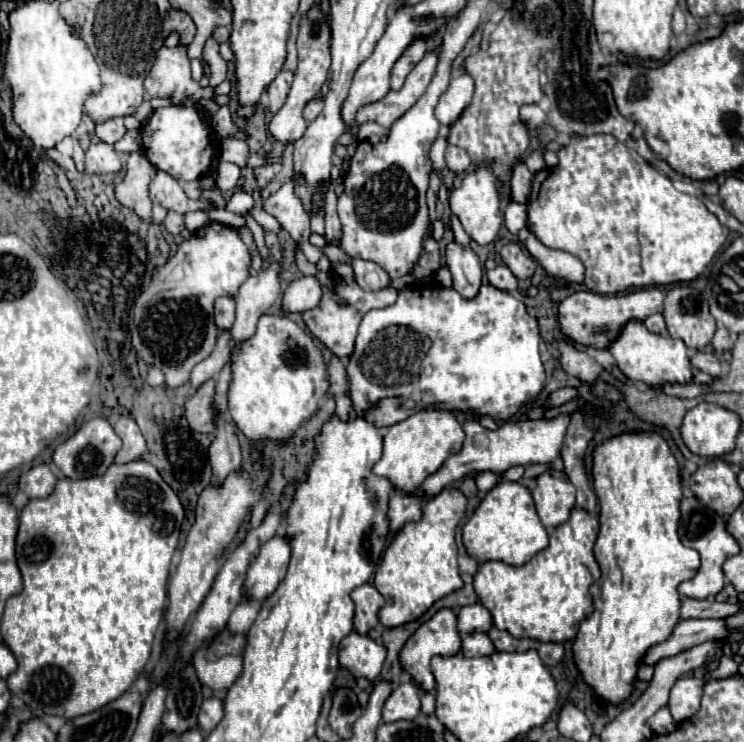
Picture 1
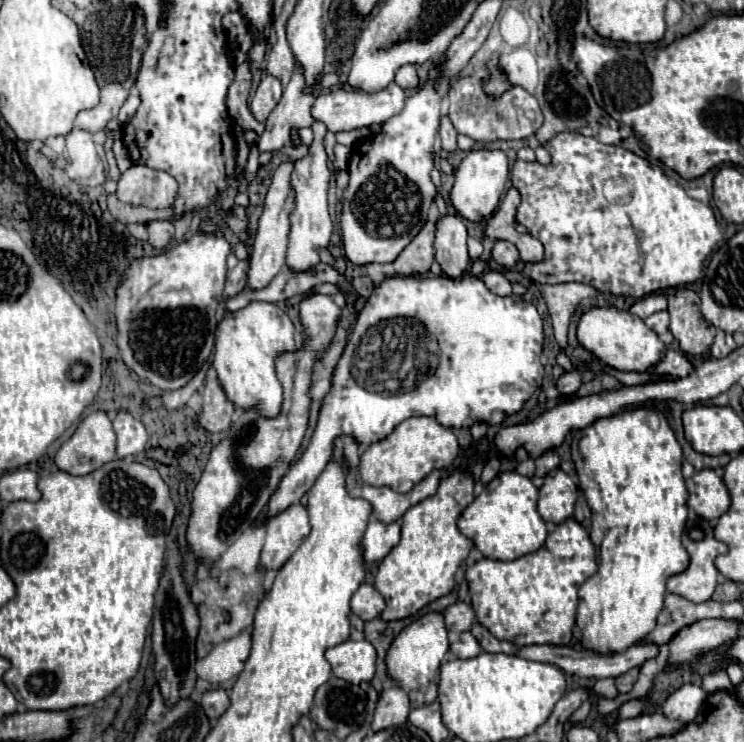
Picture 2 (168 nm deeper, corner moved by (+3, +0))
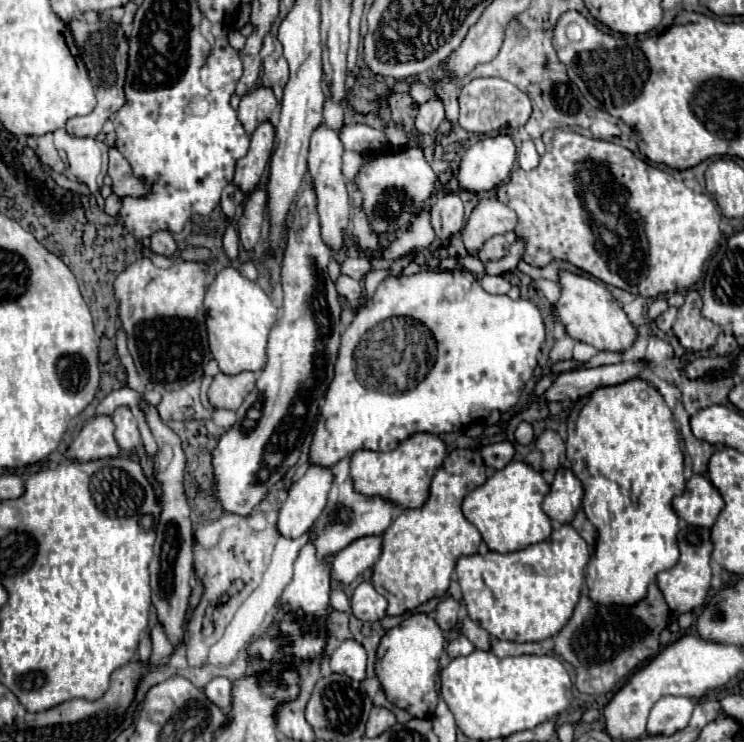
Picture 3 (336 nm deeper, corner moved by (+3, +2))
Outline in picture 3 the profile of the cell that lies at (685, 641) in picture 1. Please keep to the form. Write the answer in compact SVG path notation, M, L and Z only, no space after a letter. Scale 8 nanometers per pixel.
M496 638L490 640L490 650L498 658L520 656L520 654L546 654L546 650L534 642L532 644L518 644L518 642L506 642L506 640L496 640Z

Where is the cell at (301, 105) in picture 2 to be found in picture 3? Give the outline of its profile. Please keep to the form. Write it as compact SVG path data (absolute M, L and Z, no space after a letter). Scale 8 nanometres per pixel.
M262 122L250 140L248 154L236 162L236 172L234 172L234 186L238 186L244 196L248 196L260 182L270 154L274 146L274 126L270 122Z

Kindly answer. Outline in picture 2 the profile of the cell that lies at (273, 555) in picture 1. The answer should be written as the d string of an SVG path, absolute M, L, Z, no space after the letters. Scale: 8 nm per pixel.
M294 504L292 508L280 512L266 526L266 538L260 552L260 570L280 570L284 562L296 552L296 548L310 534L308 512L304 504Z

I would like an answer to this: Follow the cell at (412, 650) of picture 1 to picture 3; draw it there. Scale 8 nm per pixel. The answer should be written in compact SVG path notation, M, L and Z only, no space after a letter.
M412 614L392 630L388 630L376 652L376 676L388 702L404 708L414 718L432 718L438 704L436 674L444 652L444 632L428 614Z

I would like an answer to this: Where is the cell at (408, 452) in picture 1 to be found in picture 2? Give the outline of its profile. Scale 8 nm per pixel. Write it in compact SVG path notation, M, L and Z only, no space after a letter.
M412 416L398 424L384 440L374 442L360 456L360 480L372 486L388 486L396 492L410 492L434 468L448 468L458 456L460 446L452 428L442 426L430 416Z

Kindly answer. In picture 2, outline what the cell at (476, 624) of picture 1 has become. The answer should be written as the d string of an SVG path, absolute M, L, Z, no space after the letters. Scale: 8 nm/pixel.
M456 602L452 606L448 606L444 610L444 620L446 620L446 628L454 634L462 634L472 630L472 626L476 624L476 616L470 604L466 602Z

